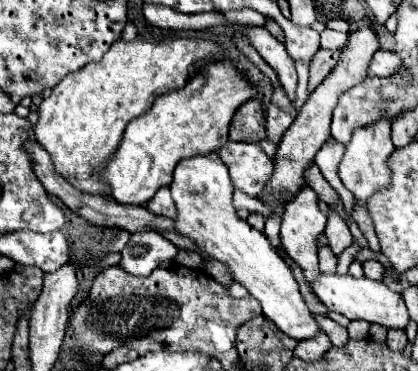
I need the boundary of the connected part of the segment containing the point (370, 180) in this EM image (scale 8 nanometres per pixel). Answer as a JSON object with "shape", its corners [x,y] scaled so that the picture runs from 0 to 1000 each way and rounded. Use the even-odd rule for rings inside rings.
{"shape":[[[895,334],[890,345],[861,345],[861,356],[847,356],[813,437],[813,485],[852,528],[856,544],[876,550],[895,518],[933,501],[938,458],[928,447],[928,431],[938,426],[943,404],[947,399],[933,377],[933,334]]]}

